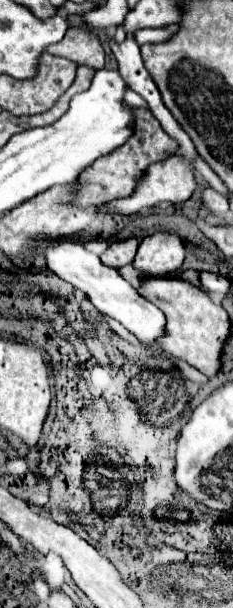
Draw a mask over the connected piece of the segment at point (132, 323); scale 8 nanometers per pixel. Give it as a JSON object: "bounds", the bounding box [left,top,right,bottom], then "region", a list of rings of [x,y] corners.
{"bounds":[46,242,166,344],"region":[[[50,242],[46,250],[48,270],[52,270],[58,278],[66,280],[80,294],[90,298],[90,302],[104,314],[118,320],[124,328],[128,328],[142,344],[158,344],[160,338],[166,336],[166,318],[160,308],[156,308],[150,300],[146,300],[130,282],[126,282],[116,268],[110,268],[100,262],[100,258],[88,252],[78,242]]]}

